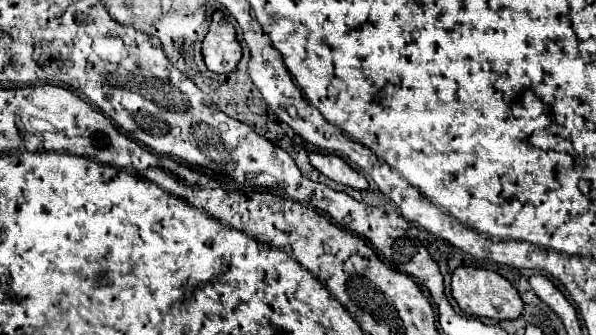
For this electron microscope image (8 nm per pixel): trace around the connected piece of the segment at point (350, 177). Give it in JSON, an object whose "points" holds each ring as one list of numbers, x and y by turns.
{"points":[[310,152,308,158,310,158,310,164,320,174,324,174,326,178,330,178,334,182,344,184,344,186,350,186,354,190,366,190,368,188,368,180,360,172,356,172,352,166,348,166,340,156,336,156,336,154]]}

